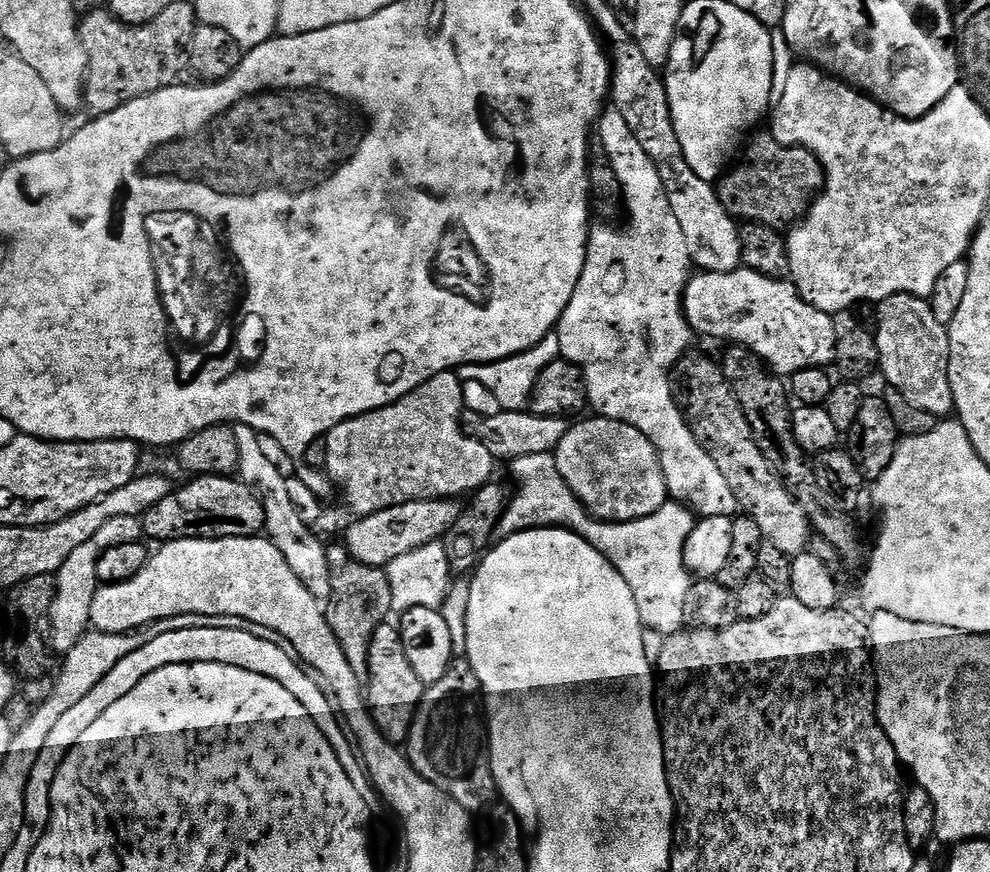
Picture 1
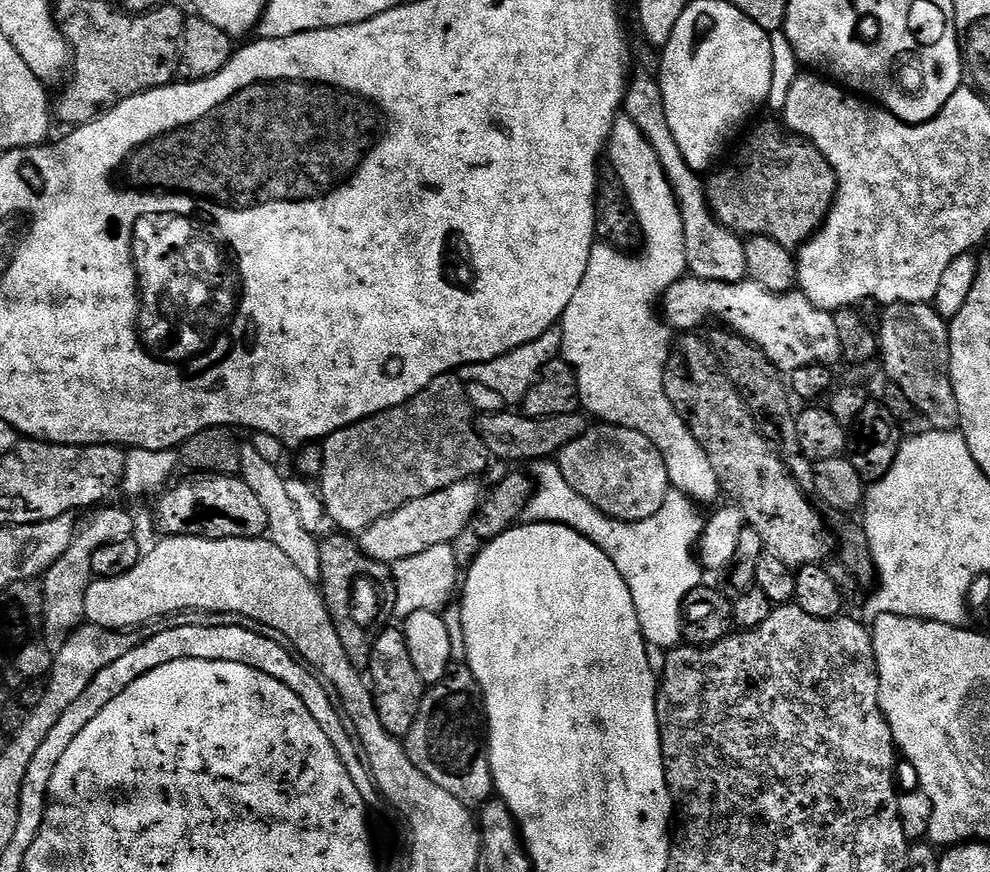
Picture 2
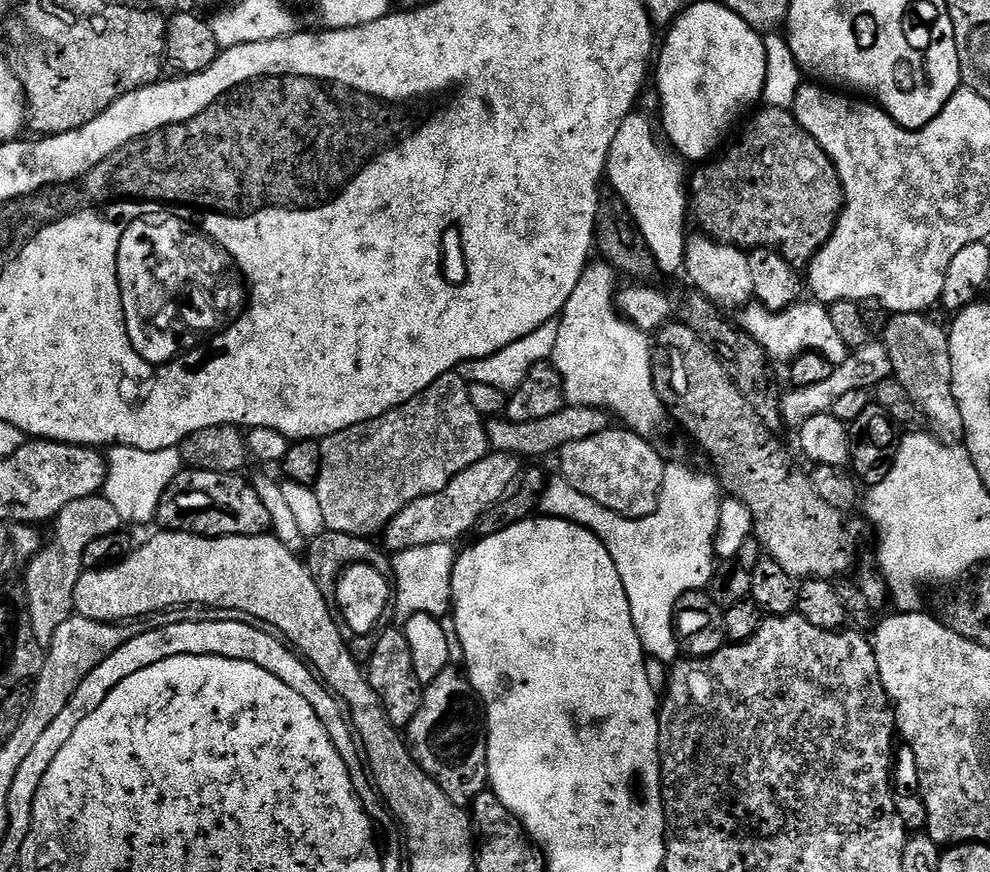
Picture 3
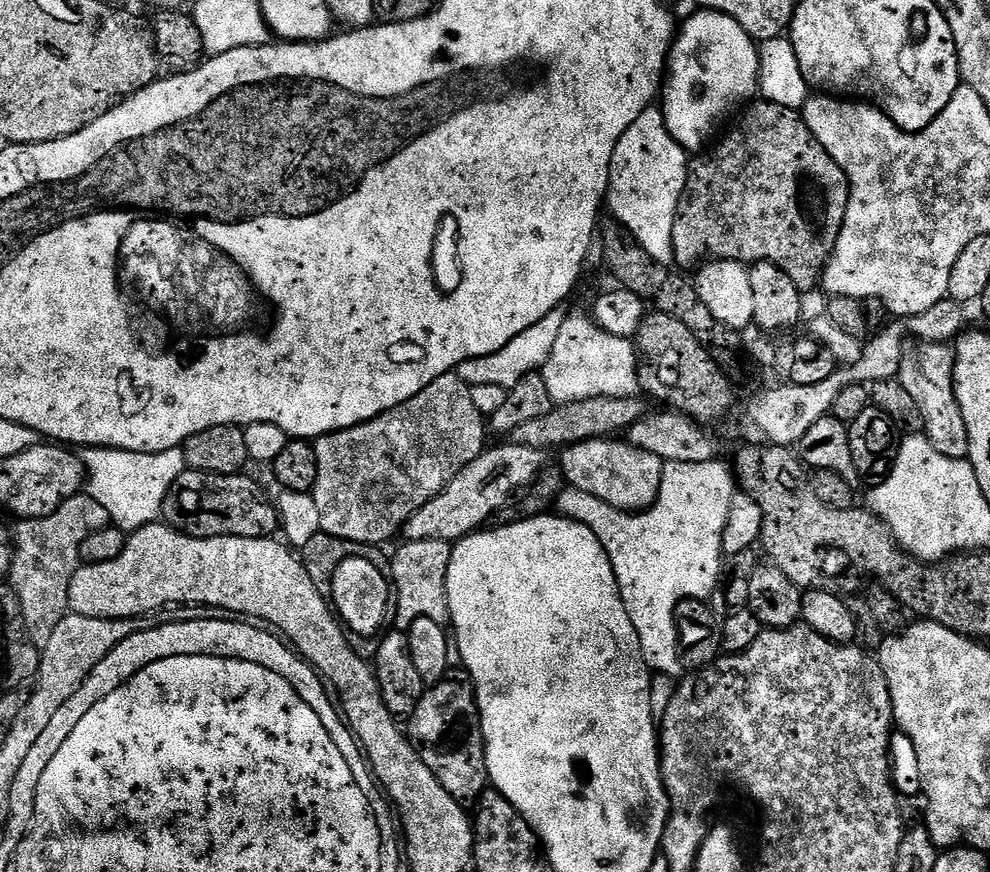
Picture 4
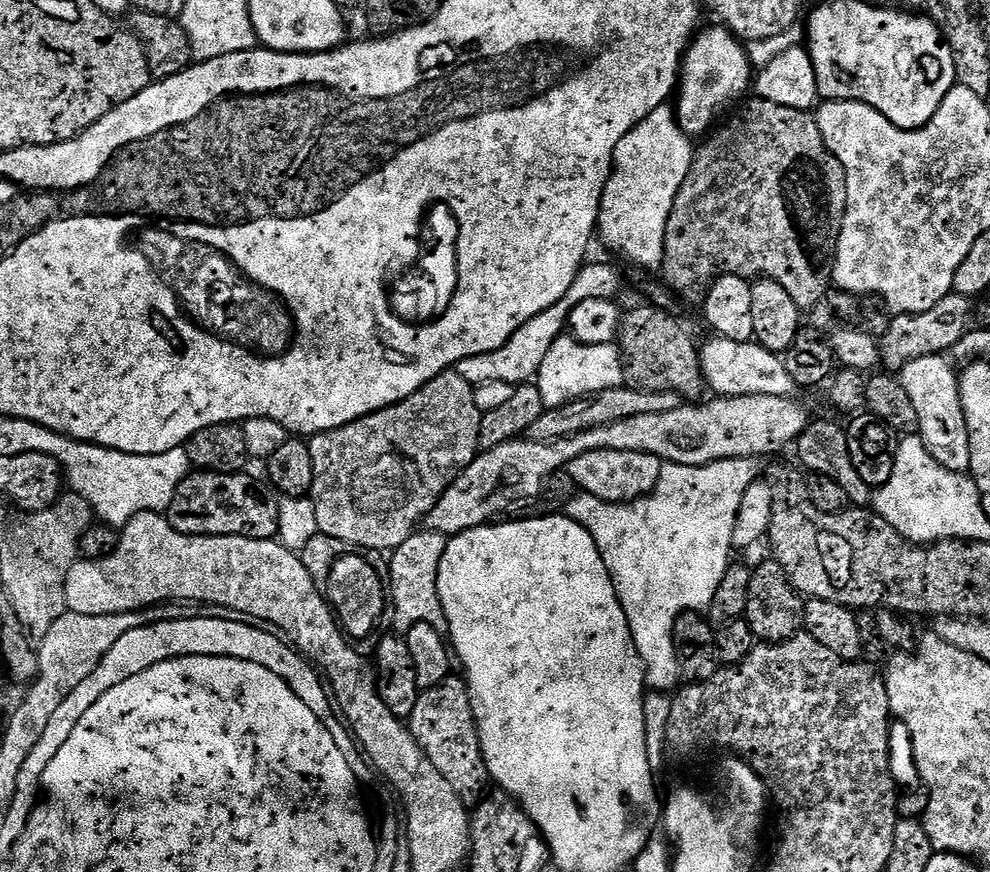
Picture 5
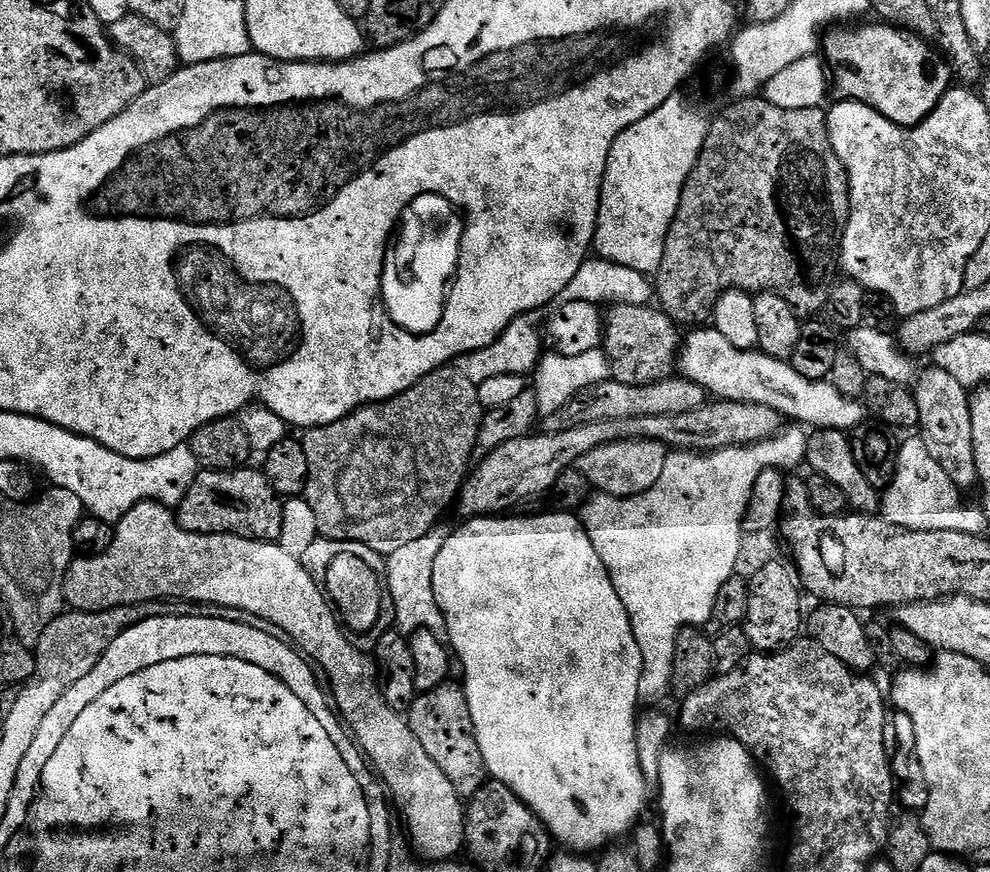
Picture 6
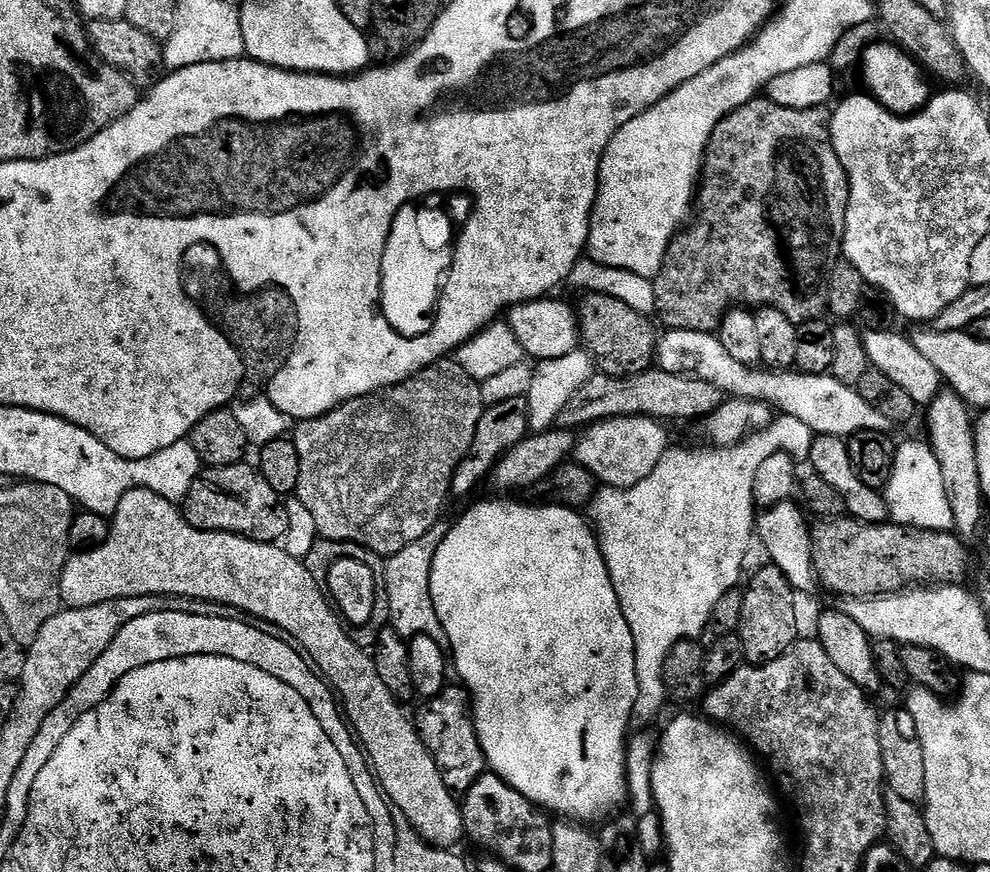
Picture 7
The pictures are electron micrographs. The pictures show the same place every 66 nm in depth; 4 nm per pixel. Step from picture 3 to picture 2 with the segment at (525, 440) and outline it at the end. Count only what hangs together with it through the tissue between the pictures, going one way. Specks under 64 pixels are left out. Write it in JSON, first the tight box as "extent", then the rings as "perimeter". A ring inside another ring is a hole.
{"extent":[476,410,590,461],"perimeter":[[[516,410],[503,412],[485,412],[476,420],[476,433],[488,448],[489,457],[500,460],[532,460],[547,461],[555,457],[574,438],[582,438],[582,434],[590,427],[589,421],[580,412],[562,414],[561,416],[543,416],[535,420]]]}

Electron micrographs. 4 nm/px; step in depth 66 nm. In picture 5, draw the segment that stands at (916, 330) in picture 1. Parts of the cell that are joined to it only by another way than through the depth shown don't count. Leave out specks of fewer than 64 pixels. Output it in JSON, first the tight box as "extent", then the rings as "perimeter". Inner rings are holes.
{"extent":[898,355,972,473],"perimeter":[[[947,355],[914,358],[907,366],[899,369],[898,378],[902,386],[906,386],[906,394],[910,394],[914,410],[918,410],[918,435],[928,447],[928,453],[948,470],[967,473],[972,466],[970,434],[966,426],[966,414],[962,410],[958,368],[948,359]]]}

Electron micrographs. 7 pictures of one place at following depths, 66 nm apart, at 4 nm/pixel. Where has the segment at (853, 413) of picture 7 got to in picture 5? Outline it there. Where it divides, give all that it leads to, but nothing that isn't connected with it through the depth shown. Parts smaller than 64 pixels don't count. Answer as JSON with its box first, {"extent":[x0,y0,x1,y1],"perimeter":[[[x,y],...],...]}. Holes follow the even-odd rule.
{"extent":[700,336,797,396],"perimeter":[[[725,336],[711,338],[700,348],[700,368],[704,371],[704,380],[716,396],[745,396],[746,394],[774,394],[792,396],[797,391],[796,383],[790,378],[783,359],[777,353],[766,350],[755,342],[734,342]]]}

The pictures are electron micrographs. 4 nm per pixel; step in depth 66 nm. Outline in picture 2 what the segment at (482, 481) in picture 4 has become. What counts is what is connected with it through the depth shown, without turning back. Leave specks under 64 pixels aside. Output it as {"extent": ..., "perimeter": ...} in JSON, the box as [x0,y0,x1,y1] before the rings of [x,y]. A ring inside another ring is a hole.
{"extent":[359,479,482,566],"perimeter":[[[475,479],[454,482],[454,486],[446,486],[446,490],[438,490],[434,494],[426,494],[426,498],[414,498],[414,502],[406,502],[406,506],[398,506],[394,514],[378,518],[378,522],[359,533],[360,549],[378,562],[395,566],[400,560],[414,558],[414,554],[422,554],[434,546],[451,544],[480,508],[482,491],[476,483]]]}

